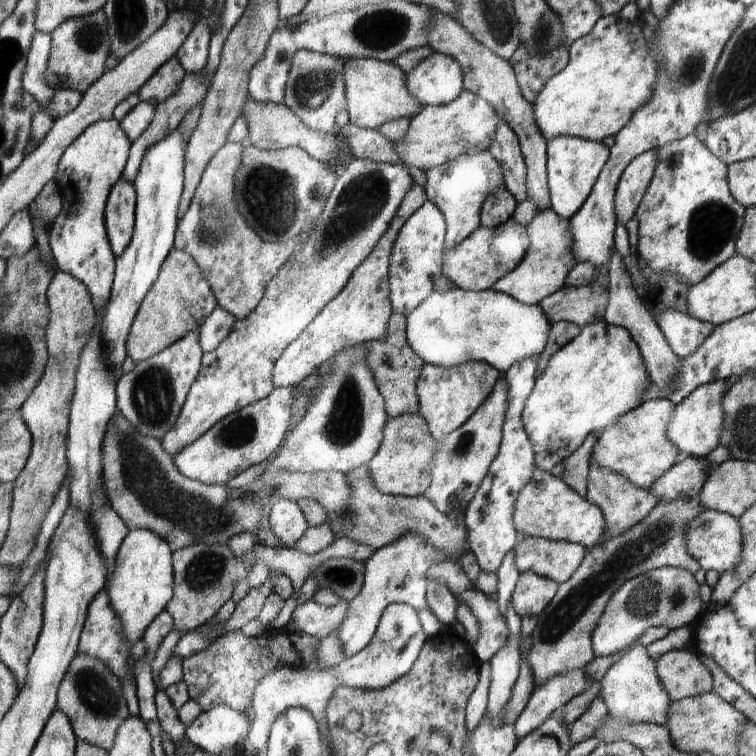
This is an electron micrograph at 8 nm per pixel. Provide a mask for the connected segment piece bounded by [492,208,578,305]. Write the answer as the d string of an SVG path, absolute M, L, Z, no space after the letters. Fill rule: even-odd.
M551 208L540 211L528 224L529 251L517 269L506 274L492 289L509 295L524 305L540 305L565 285L570 270L578 263L573 258L573 236L570 235L569 220L562 219Z

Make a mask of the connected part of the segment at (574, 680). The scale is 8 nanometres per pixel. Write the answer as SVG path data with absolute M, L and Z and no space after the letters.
M584 668L550 678L536 687L514 724L518 742L538 730L573 697L578 697L584 690L589 689L591 684L592 681L587 678Z

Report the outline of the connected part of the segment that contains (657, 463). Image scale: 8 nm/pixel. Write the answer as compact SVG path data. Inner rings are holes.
M663 399L644 401L626 417L598 434L598 442L593 448L591 460L600 468L620 474L634 486L646 491L654 485L662 474L680 462L681 454L668 438L669 423L673 421L676 408Z

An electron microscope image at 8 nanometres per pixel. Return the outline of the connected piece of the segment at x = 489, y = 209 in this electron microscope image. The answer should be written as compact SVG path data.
M504 188L490 196L482 206L481 227L486 229L501 228L516 212L518 197Z

